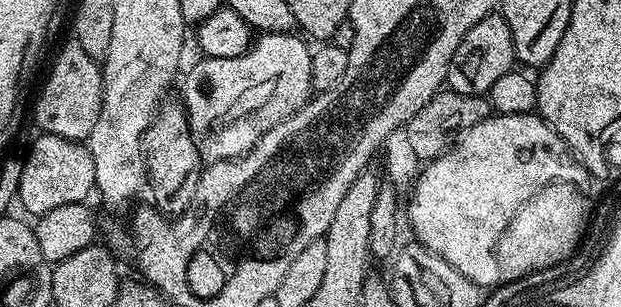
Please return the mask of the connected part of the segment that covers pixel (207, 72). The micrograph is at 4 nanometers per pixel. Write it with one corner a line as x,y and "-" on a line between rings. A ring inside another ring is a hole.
260,33
251,47
241,56
228,58
200,57
200,62
183,78
183,99
181,105
187,112
187,123
197,144
197,152
204,163
230,162
247,154
281,120
293,116
307,102
311,101
311,55
312,47
307,47
298,33

